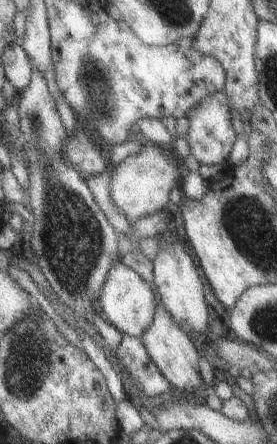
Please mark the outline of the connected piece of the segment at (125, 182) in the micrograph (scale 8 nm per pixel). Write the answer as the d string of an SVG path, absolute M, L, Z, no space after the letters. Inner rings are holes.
M144 143L137 153L130 154L113 167L109 175L109 199L127 221L134 222L145 215L160 214L168 207L169 191L179 181L176 165L169 161L168 153L161 147Z

